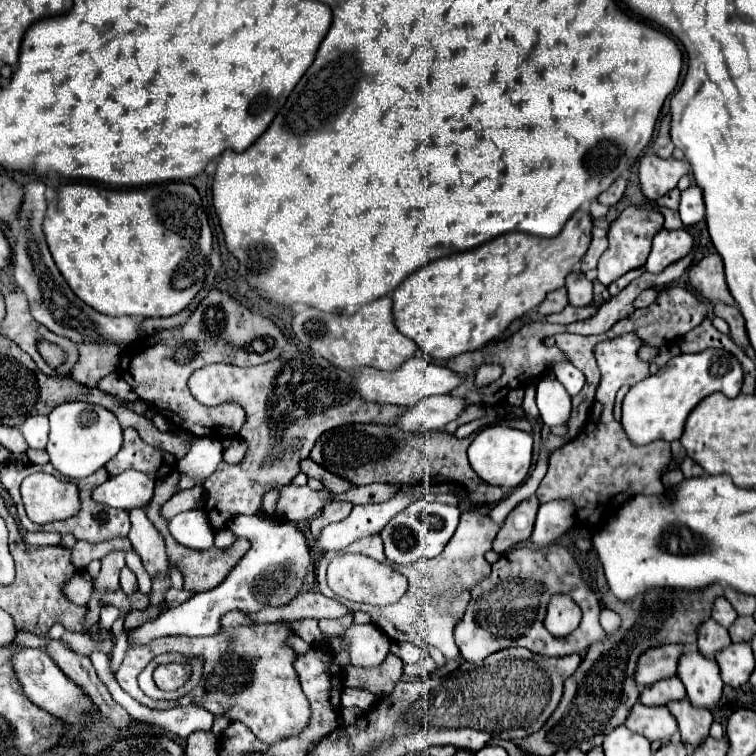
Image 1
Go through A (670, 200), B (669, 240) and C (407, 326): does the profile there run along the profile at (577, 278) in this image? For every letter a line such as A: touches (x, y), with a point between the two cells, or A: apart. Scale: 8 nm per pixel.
A: apart
B: apart
C: touches (567, 275)

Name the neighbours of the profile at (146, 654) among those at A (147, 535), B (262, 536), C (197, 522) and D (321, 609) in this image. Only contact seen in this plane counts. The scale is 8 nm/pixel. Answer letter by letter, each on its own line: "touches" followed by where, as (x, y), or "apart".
A: apart
B: touches (176, 634)
C: apart
D: touches (272, 622)

